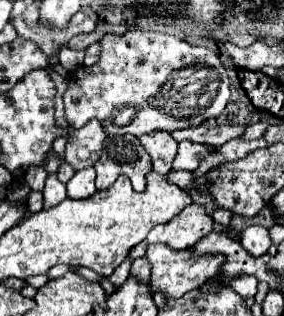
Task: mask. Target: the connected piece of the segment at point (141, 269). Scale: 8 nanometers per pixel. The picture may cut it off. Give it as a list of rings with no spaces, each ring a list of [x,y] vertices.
[[[140,257],[132,263],[132,269],[130,269],[130,275],[134,275],[136,279],[142,279],[142,281],[150,281],[150,263],[146,257]]]

